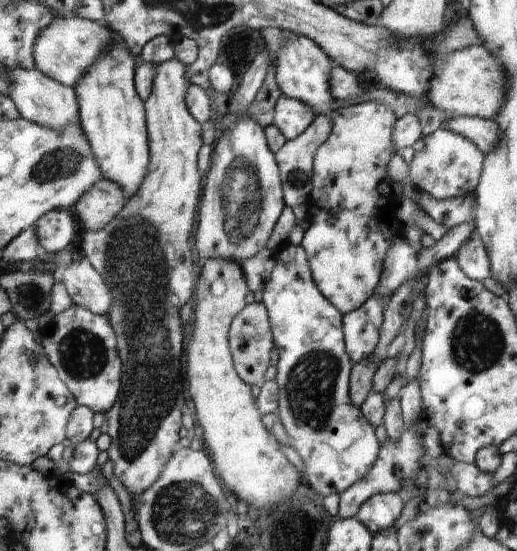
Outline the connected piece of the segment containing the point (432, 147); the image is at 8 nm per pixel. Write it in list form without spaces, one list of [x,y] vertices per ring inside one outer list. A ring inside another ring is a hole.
[[[440,127],[432,134],[421,137],[412,148],[414,148],[414,158],[409,165],[409,179],[430,198],[446,200],[456,196],[468,196],[474,192],[480,172],[483,171],[484,154],[468,137]]]

